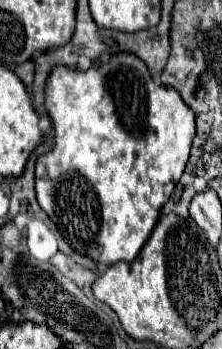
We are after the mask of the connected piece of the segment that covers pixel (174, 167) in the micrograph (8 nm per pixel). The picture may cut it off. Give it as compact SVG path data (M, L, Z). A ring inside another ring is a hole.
M128 52L98 60L88 70L54 66L46 80L44 96L44 106L52 120L54 146L36 160L36 196L40 208L76 252L106 266L132 262L184 172L196 132L194 112L174 88L156 84L146 64Z

